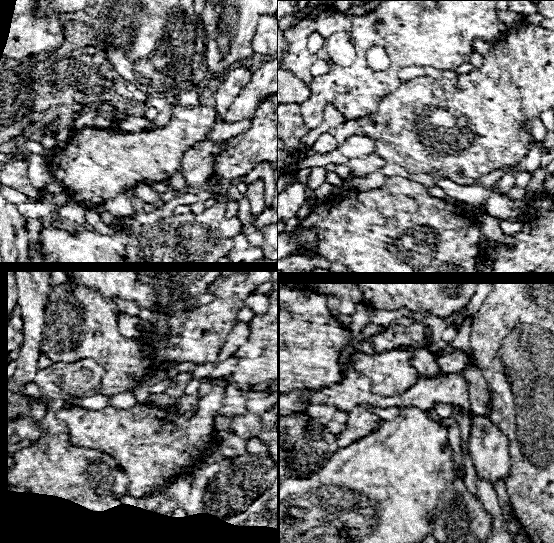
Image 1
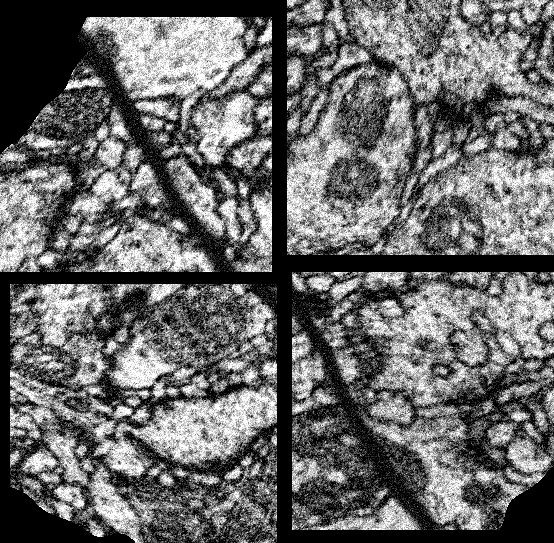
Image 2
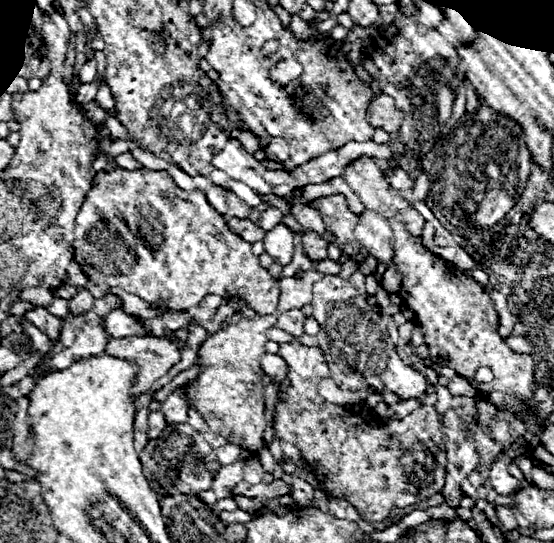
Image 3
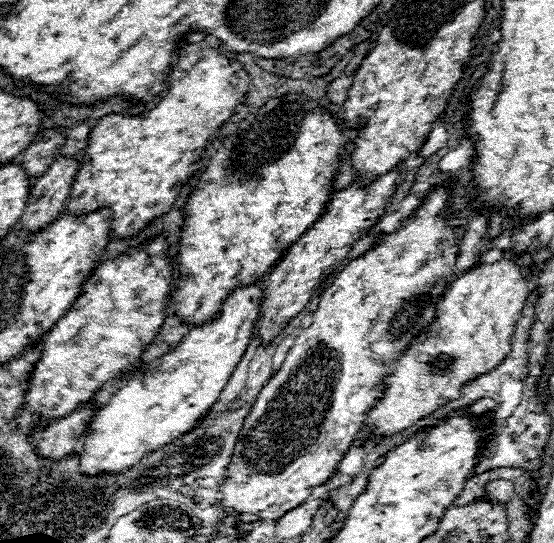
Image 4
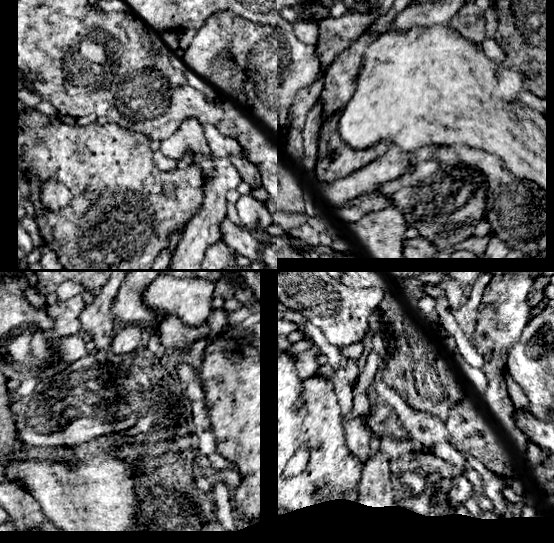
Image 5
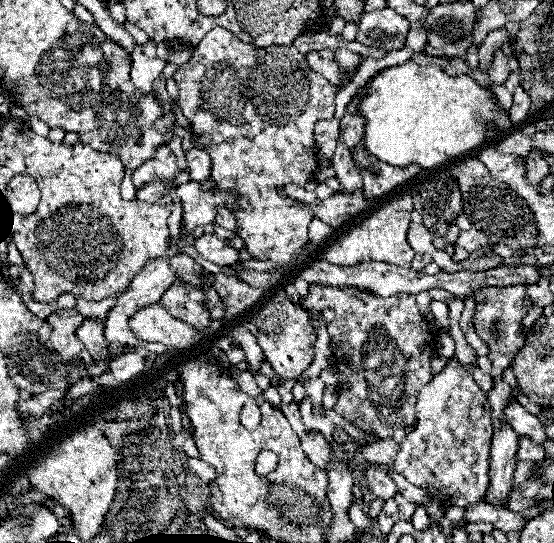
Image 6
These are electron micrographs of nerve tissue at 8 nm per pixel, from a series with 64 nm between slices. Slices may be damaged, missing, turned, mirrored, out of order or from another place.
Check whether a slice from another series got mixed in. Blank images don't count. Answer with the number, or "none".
4

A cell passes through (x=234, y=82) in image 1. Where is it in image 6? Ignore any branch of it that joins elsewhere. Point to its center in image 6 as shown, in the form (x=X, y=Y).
(x=129, y=364)

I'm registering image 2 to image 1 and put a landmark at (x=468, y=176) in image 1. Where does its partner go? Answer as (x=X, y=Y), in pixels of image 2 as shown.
(x=432, y=189)

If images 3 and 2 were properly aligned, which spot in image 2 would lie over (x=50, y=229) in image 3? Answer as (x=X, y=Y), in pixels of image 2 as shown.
(x=400, y=39)

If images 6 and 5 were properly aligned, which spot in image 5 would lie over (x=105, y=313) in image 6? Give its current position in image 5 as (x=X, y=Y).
(x=103, y=295)

